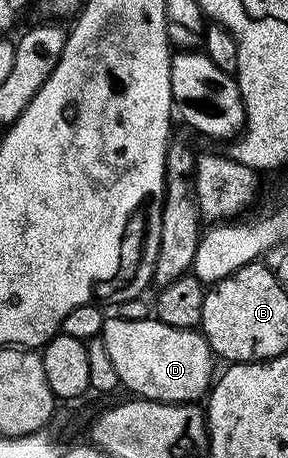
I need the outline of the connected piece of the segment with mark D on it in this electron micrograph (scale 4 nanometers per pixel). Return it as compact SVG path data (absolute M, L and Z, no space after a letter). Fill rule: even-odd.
M107 317L103 321L101 338L105 345L105 353L109 353L109 361L113 361L113 369L117 369L120 384L124 388L127 386L132 396L152 399L158 403L195 403L202 400L211 390L213 382L211 370L214 369L216 360L202 330L177 329L173 325L165 325L154 317L137 321Z

